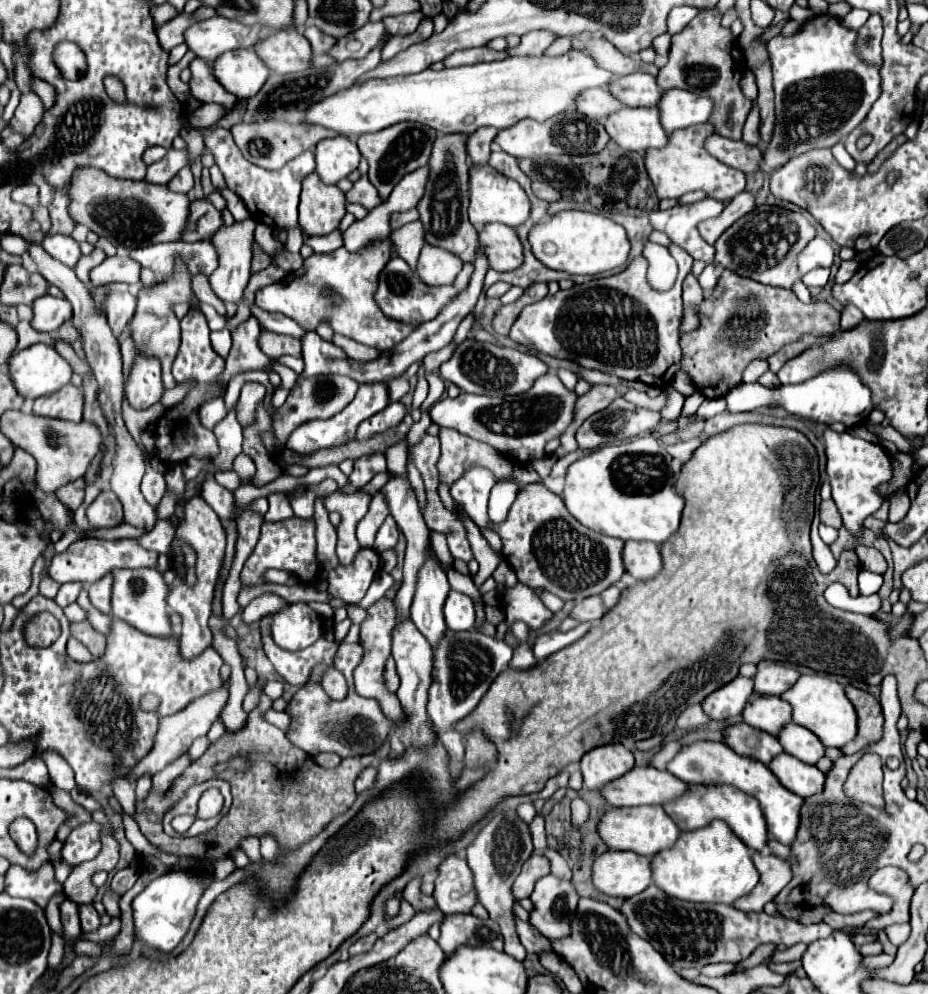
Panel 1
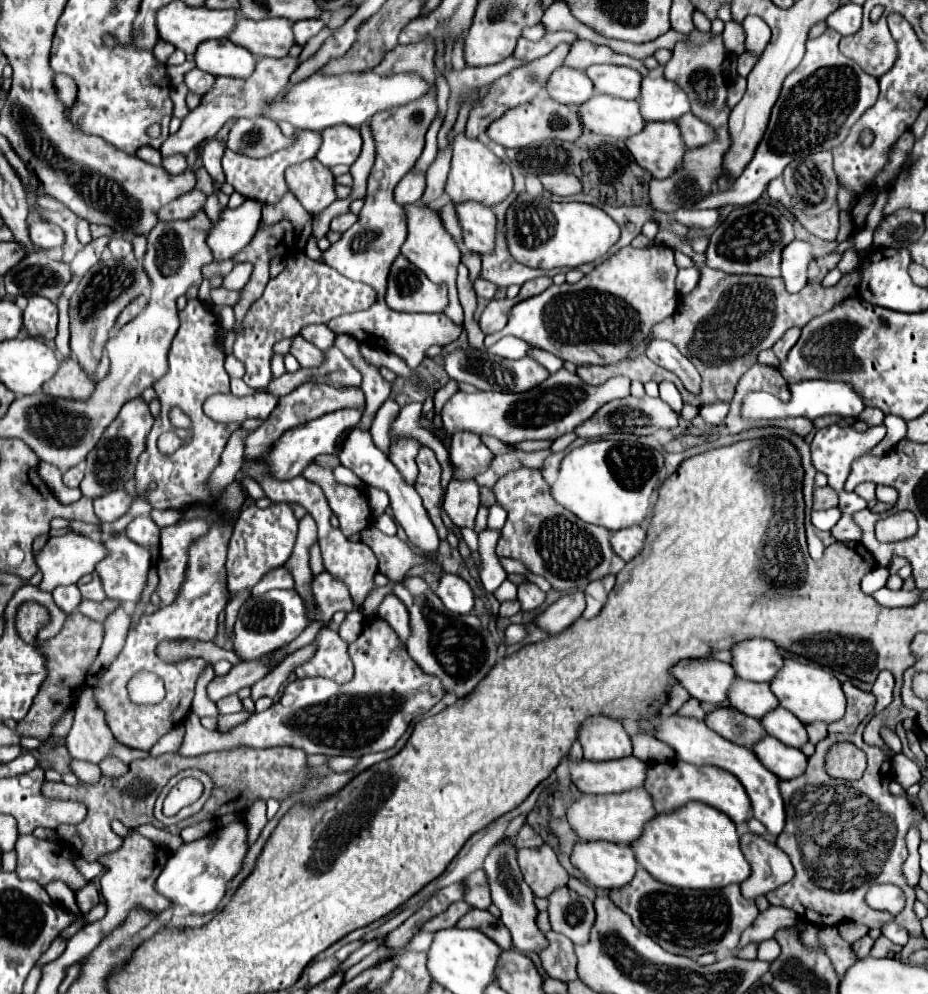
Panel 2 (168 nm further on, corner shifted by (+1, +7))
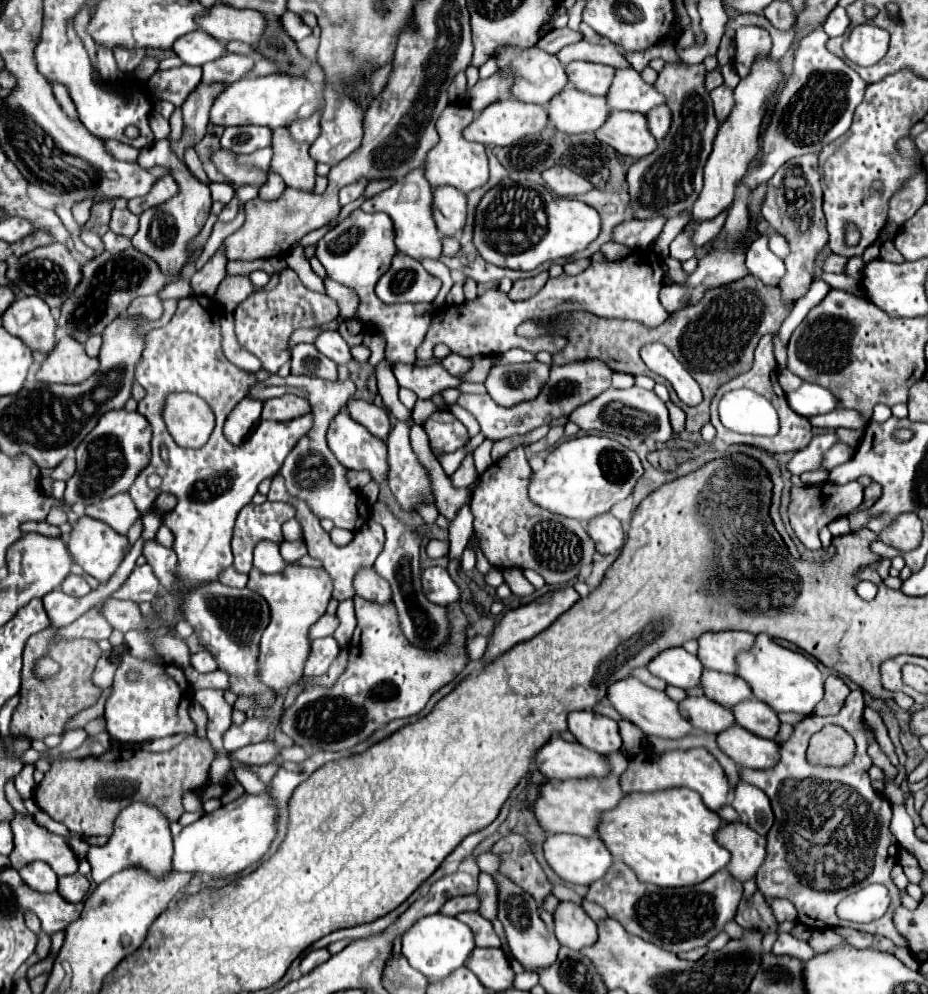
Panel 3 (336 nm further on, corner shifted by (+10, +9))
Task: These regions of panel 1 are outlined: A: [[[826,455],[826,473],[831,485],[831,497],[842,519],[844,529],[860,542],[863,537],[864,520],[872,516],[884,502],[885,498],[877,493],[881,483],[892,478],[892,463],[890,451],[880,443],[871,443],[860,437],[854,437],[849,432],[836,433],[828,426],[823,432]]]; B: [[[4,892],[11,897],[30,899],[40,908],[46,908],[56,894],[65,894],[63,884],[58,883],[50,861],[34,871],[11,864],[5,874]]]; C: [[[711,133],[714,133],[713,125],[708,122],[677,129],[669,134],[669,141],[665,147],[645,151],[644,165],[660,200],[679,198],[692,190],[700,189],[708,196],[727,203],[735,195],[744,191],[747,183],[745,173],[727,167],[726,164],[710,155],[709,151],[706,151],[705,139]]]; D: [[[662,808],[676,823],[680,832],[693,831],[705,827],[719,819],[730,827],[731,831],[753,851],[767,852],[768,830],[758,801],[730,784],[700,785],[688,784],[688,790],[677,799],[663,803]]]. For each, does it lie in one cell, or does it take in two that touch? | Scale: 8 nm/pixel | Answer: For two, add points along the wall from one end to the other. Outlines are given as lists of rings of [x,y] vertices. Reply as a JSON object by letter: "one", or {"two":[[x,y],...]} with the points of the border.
{"A":"one","B":"one","C":"one","D":"one"}

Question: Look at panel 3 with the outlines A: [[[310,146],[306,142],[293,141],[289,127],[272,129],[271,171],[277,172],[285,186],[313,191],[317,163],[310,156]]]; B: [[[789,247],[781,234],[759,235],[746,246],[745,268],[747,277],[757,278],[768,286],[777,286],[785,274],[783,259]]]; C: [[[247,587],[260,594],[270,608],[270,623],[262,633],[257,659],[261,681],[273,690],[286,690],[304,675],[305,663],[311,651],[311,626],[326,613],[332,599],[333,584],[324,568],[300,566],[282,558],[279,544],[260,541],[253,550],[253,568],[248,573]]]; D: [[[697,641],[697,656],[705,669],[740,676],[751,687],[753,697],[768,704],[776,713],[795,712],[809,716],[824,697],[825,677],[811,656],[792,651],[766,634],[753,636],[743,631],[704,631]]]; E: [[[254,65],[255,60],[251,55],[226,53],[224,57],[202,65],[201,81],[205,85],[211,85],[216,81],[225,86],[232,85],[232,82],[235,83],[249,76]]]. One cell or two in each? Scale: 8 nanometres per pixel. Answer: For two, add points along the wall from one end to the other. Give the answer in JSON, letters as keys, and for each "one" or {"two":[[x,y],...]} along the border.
{"A":"one","B":{"two":[[767,236],[767,246],[782,259]]},"C":{"two":[[288,562],[281,570],[274,573],[263,573],[256,567],[253,567]]},"D":{"two":[[754,636],[751,646],[743,649],[735,657],[736,674]]},"E":"one"}

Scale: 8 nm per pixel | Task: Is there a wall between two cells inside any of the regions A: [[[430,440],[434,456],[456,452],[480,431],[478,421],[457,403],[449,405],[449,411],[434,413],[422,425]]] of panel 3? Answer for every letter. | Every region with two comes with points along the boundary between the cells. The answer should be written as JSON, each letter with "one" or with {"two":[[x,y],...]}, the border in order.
{"A":{"two":[[449,410],[467,429],[470,437]]}}

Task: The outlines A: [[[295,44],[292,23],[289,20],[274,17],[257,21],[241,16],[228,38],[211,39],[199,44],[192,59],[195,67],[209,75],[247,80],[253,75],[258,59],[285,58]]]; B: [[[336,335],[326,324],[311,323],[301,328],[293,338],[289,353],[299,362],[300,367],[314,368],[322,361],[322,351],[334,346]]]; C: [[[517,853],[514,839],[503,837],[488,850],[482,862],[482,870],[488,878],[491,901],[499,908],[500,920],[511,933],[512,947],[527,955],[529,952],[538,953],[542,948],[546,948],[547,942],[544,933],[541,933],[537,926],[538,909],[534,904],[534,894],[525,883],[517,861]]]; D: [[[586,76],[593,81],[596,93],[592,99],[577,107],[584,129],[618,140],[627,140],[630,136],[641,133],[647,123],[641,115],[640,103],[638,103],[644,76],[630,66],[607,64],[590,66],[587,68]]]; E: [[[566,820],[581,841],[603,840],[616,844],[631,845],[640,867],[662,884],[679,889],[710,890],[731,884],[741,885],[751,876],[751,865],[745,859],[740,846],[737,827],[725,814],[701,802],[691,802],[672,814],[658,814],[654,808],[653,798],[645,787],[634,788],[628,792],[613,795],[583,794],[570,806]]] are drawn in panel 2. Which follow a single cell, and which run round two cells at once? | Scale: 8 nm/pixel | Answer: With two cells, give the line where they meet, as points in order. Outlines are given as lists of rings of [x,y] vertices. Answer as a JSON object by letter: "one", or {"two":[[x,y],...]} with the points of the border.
{"A":{"two":[[227,39],[246,47],[258,58]]},"B":{"two":[[299,335],[311,343],[322,350]]},"C":"one","D":{"two":[[596,93],[617,97],[637,100]]},"E":{"two":[[658,814],[644,827],[640,836],[629,844]]}}

